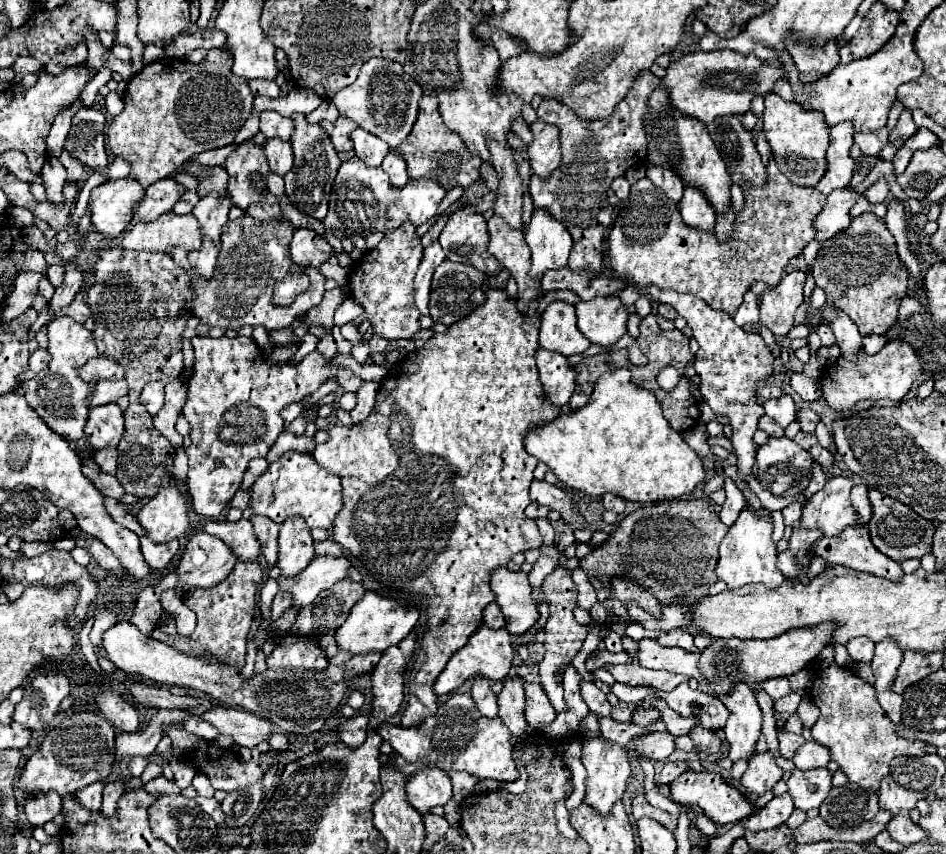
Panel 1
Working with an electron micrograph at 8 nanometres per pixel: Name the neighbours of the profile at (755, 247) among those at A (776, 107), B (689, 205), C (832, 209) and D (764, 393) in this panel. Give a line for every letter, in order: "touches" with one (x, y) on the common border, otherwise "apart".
A: touches (788, 178)
B: touches (686, 224)
C: touches (818, 215)
D: apart

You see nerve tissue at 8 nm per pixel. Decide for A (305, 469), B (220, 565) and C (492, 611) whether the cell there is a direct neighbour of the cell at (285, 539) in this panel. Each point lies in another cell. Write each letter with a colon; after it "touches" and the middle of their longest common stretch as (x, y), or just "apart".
A: touches (298, 516)
B: apart
C: apart

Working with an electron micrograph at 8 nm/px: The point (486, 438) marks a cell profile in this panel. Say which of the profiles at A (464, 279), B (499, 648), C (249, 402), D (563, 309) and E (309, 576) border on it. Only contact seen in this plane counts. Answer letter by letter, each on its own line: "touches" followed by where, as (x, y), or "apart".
A: touches (481, 304)
B: touches (450, 658)
C: touches (384, 376)
D: touches (539, 331)
E: touches (349, 560)

